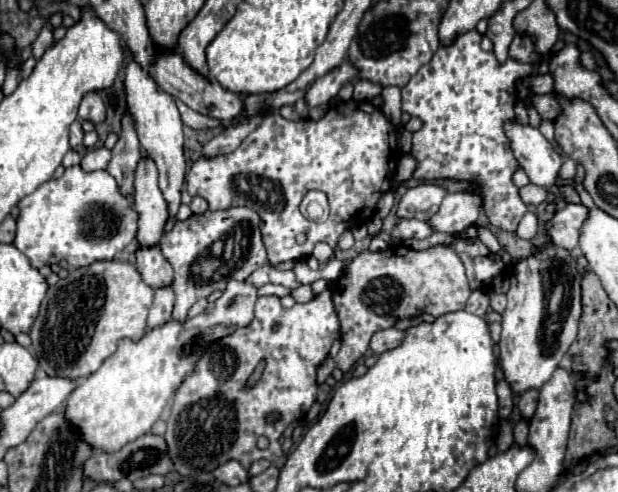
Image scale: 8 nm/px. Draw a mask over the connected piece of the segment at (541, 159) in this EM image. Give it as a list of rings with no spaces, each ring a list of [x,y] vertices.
[[[516,120],[504,122],[504,132],[510,140],[512,152],[518,160],[518,164],[524,168],[526,176],[532,184],[544,186],[546,190],[560,192],[560,198],[566,202],[578,200],[578,192],[570,186],[558,188],[558,168],[562,164],[560,156],[554,152],[552,144],[540,134],[538,128],[530,124],[518,124]]]

